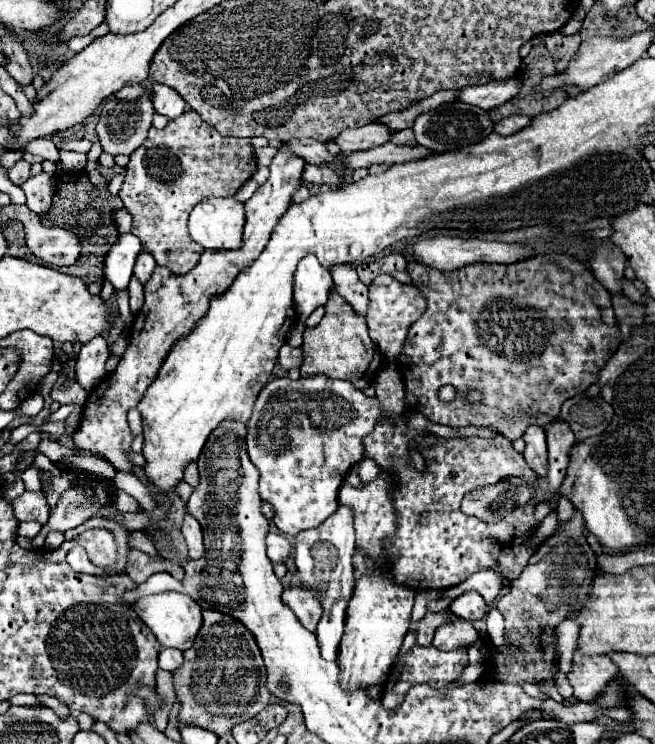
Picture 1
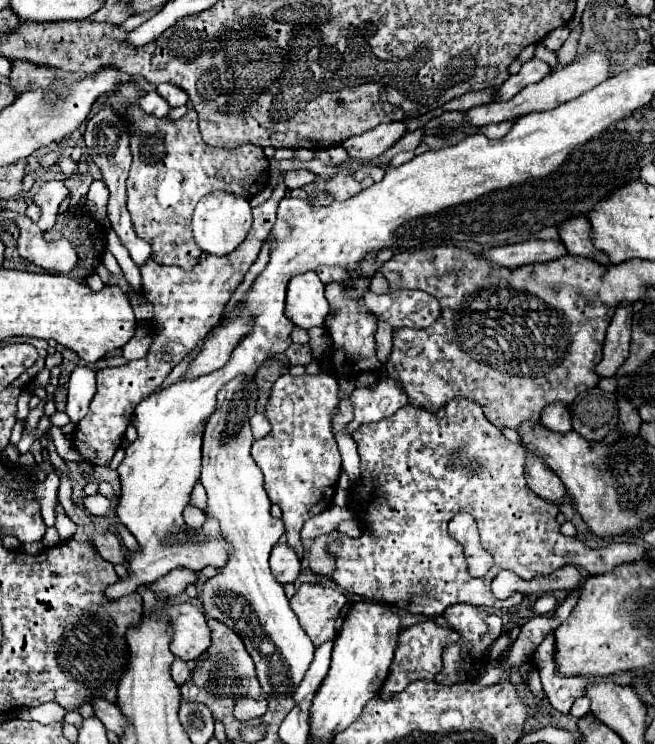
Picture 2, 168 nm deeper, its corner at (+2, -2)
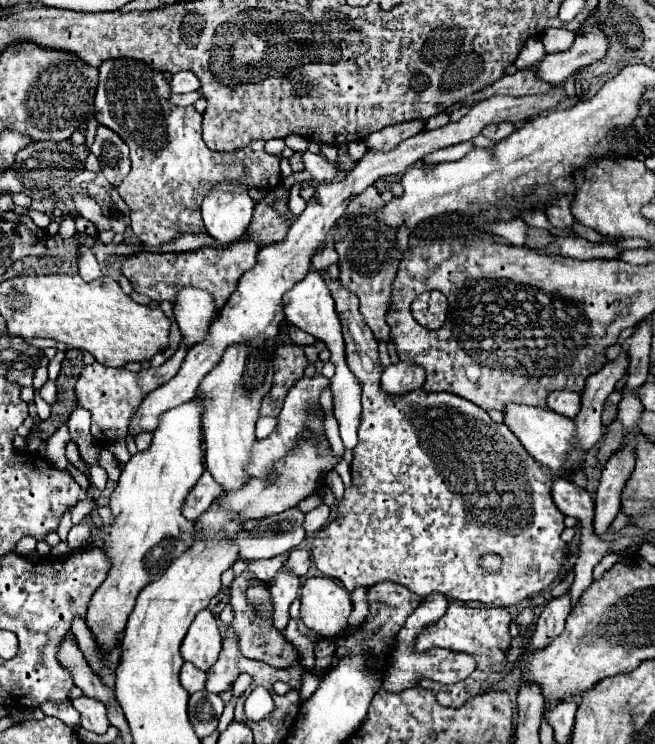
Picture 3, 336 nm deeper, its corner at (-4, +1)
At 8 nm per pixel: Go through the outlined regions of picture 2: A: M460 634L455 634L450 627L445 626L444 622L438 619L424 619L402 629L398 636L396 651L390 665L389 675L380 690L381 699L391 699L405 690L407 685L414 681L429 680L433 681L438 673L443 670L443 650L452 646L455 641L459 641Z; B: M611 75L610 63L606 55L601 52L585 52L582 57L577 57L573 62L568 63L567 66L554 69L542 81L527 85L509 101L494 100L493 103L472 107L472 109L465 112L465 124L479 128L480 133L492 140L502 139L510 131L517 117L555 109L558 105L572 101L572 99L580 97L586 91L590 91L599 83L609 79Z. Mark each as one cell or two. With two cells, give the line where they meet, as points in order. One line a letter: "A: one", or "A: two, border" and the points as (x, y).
A: one
B: two, border (513, 120), (502, 120), (478, 127)

